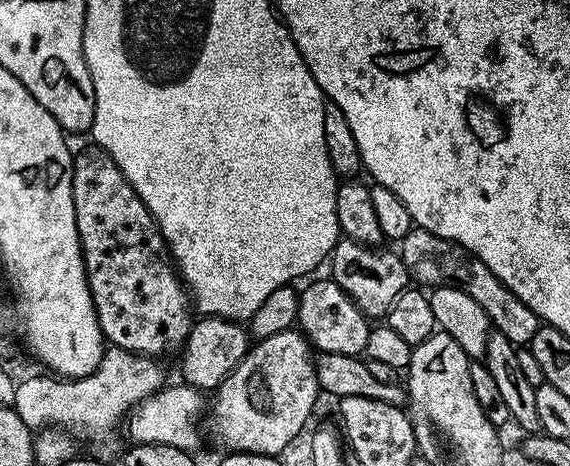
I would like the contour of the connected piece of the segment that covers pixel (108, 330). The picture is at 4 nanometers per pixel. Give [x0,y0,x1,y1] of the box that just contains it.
[72,145,192,357]

